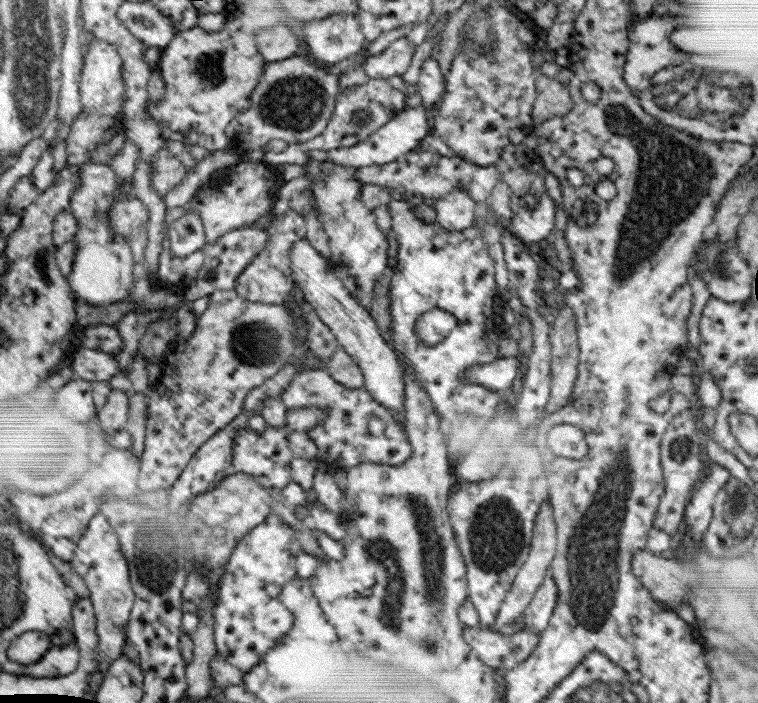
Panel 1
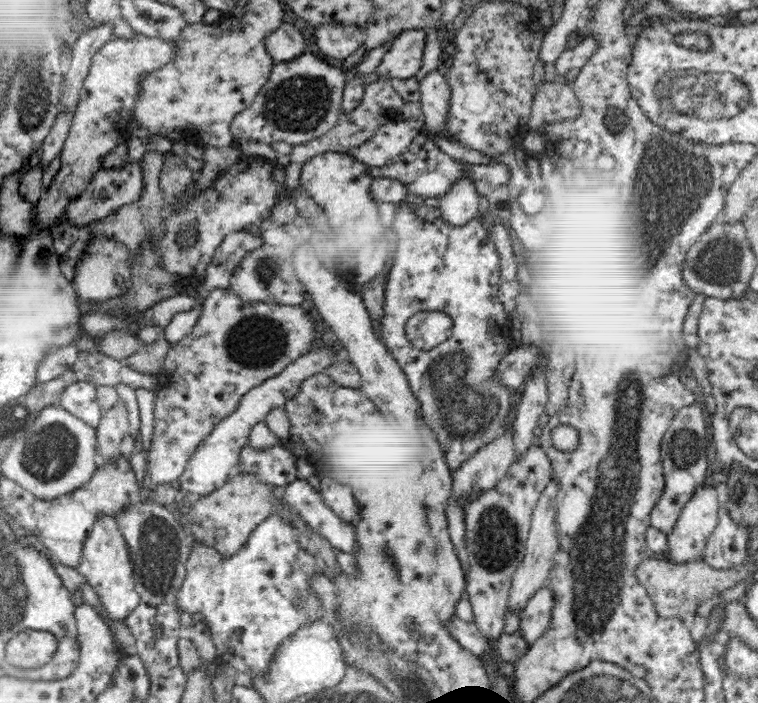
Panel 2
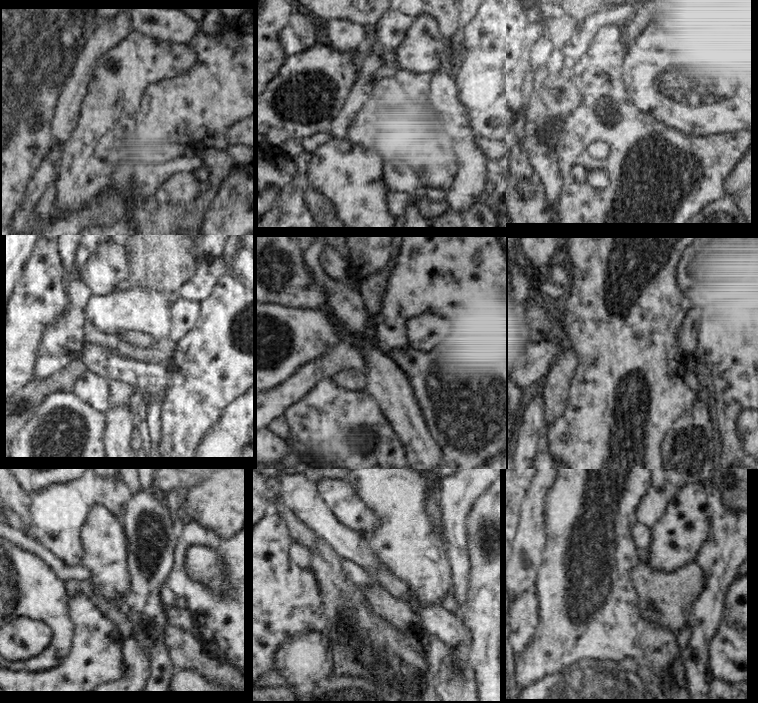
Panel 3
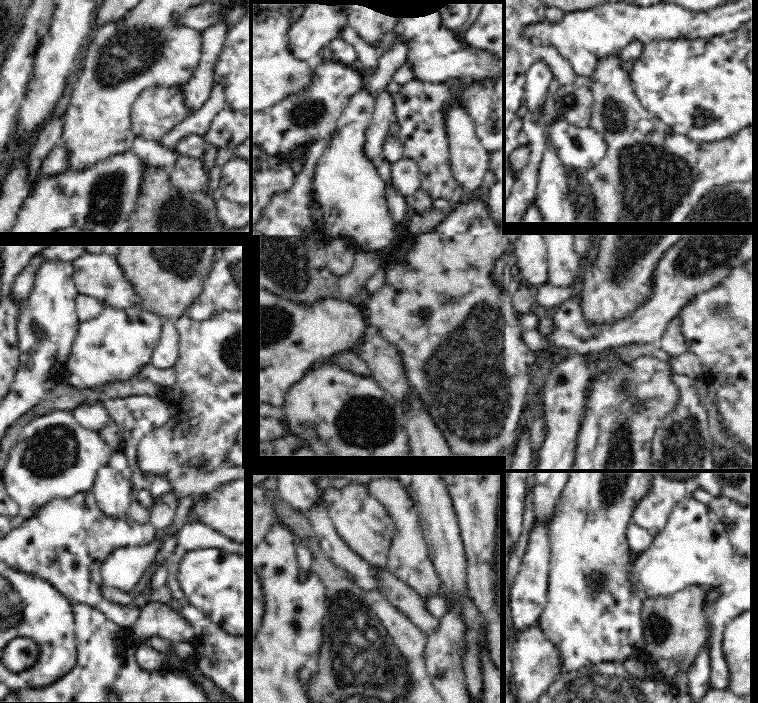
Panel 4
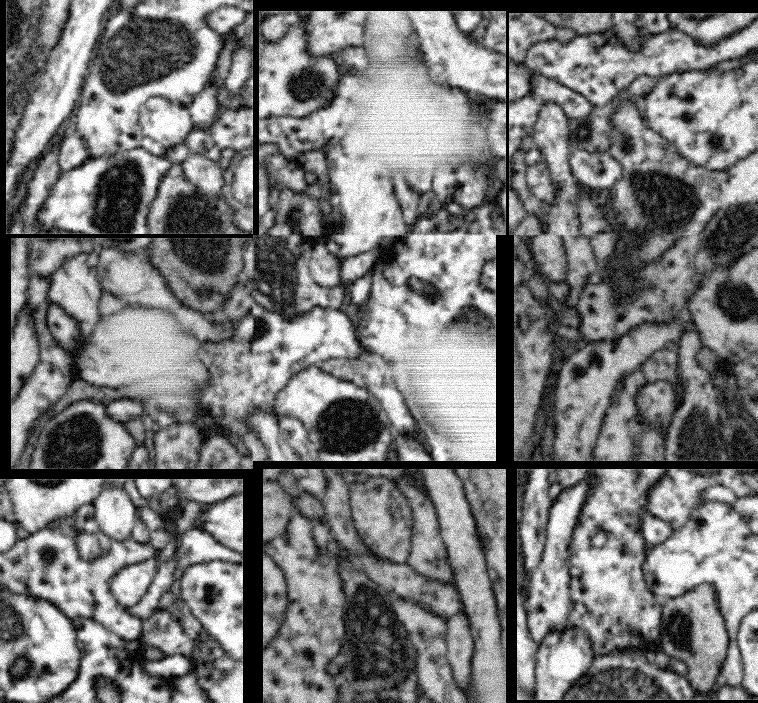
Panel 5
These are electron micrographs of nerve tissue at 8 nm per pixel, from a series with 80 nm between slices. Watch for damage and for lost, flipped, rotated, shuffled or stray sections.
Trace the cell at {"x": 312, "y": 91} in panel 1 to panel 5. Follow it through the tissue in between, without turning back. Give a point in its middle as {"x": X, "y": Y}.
{"x": 323, "y": 128}

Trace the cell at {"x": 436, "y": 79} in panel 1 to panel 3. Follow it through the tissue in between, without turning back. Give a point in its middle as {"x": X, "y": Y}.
{"x": 443, "y": 92}

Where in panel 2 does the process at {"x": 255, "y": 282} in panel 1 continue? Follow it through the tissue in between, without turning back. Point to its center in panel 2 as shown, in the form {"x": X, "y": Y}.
{"x": 267, "y": 275}

